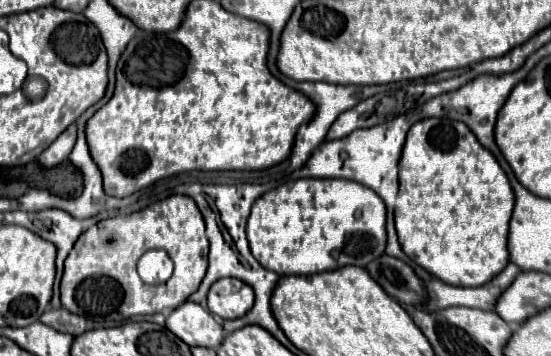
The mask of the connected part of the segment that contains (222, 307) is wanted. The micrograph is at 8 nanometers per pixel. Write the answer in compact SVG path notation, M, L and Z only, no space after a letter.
M222 278L212 284L208 292L208 310L222 320L244 316L254 302L252 288L234 278Z

